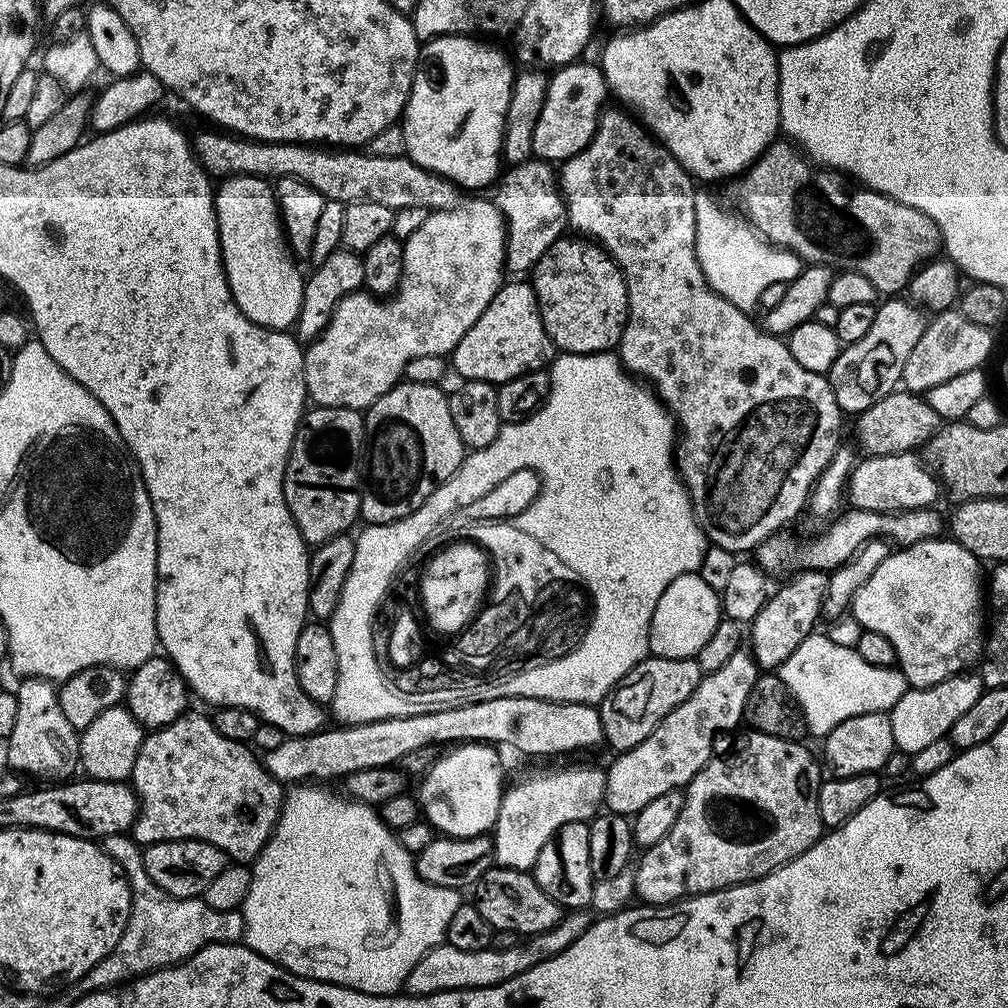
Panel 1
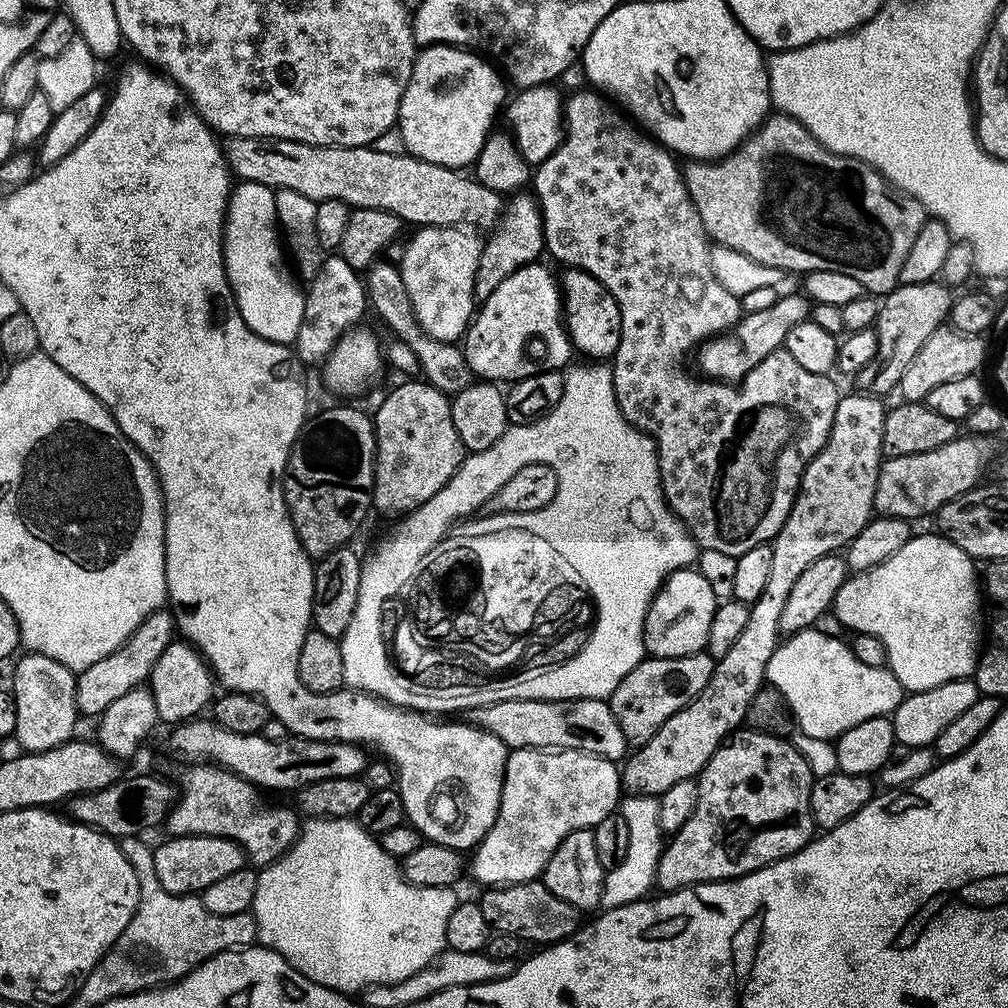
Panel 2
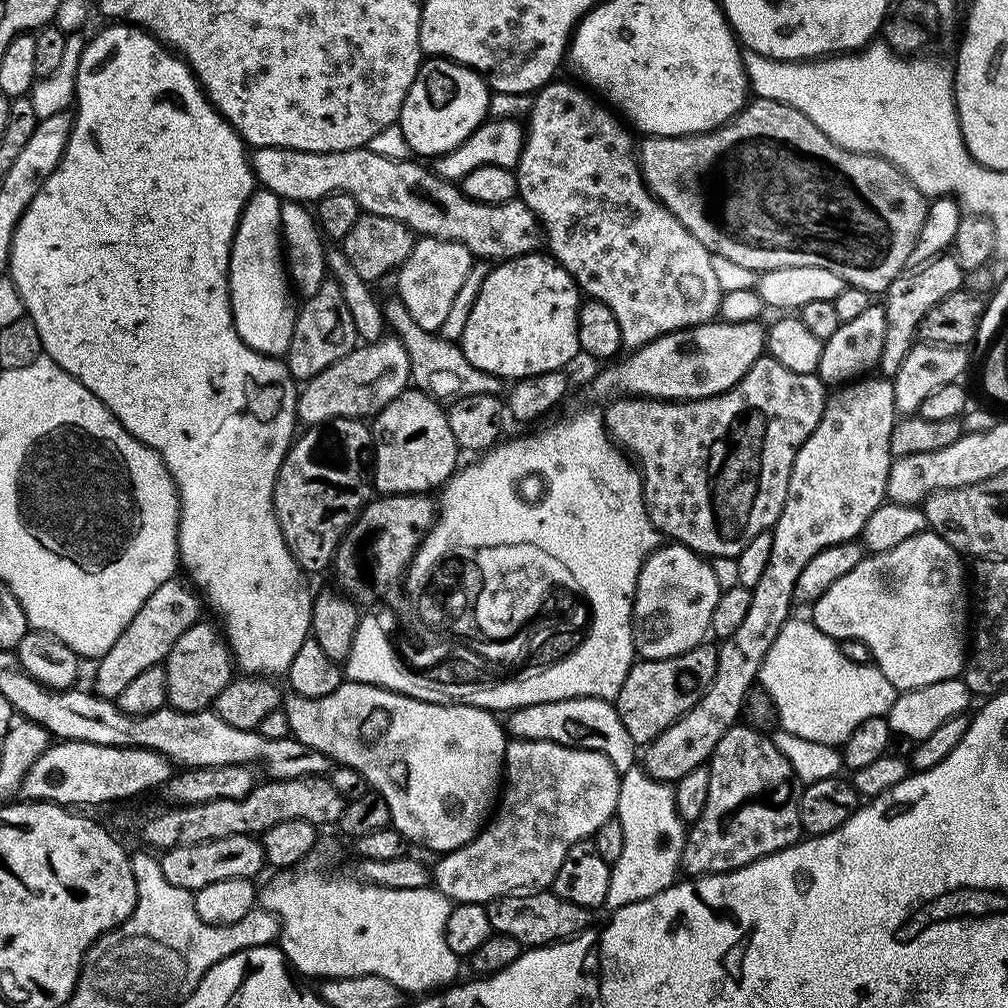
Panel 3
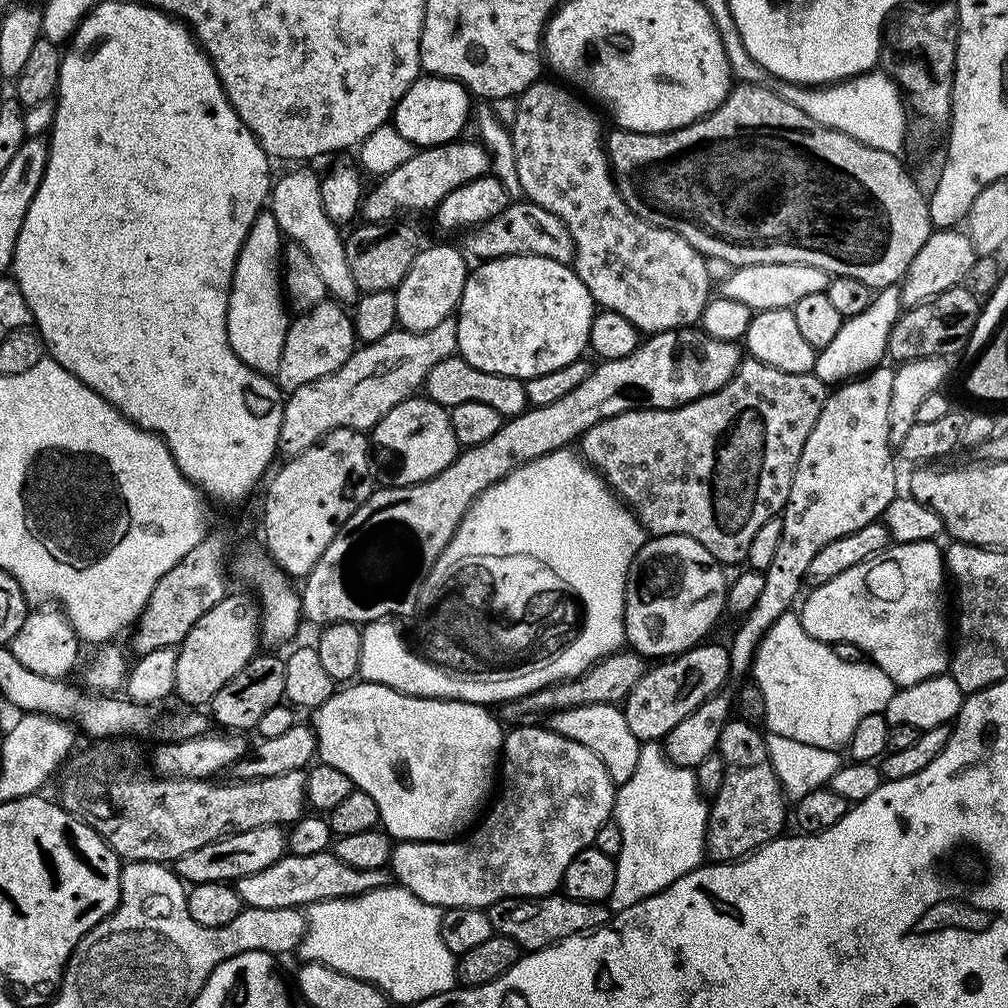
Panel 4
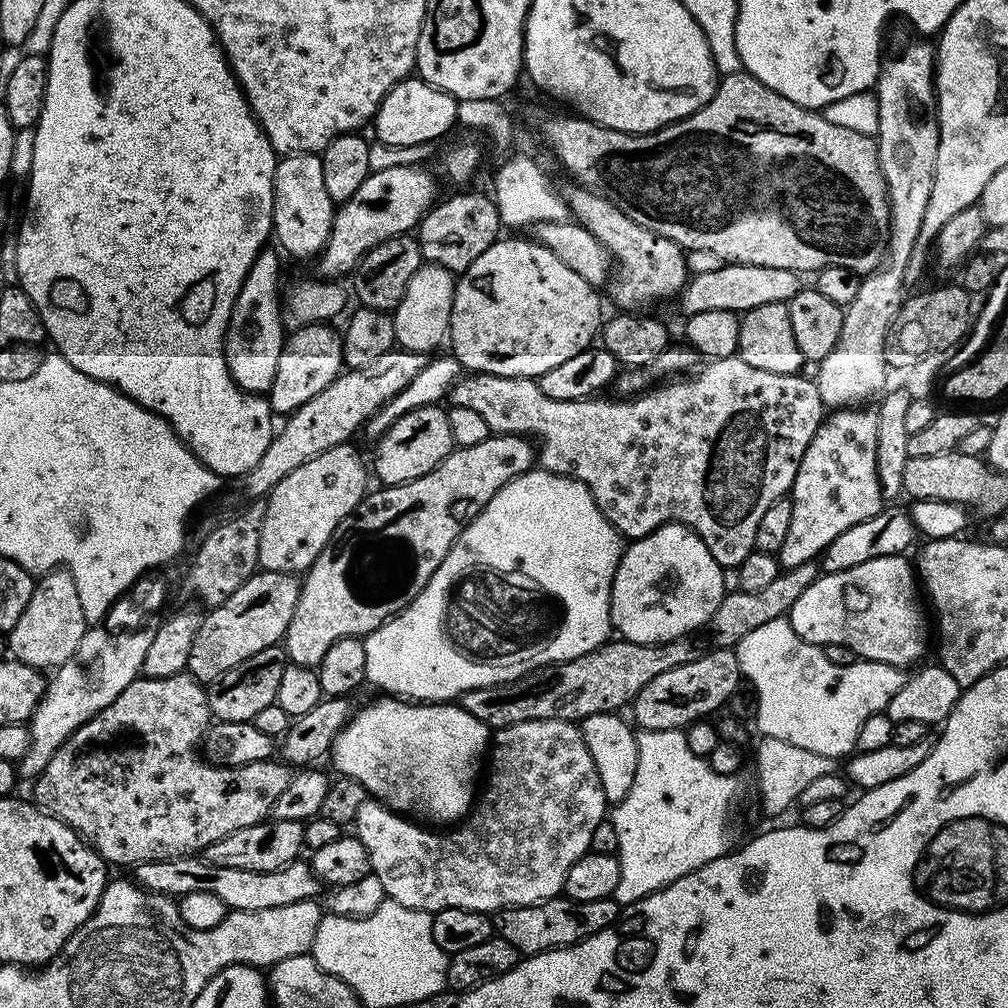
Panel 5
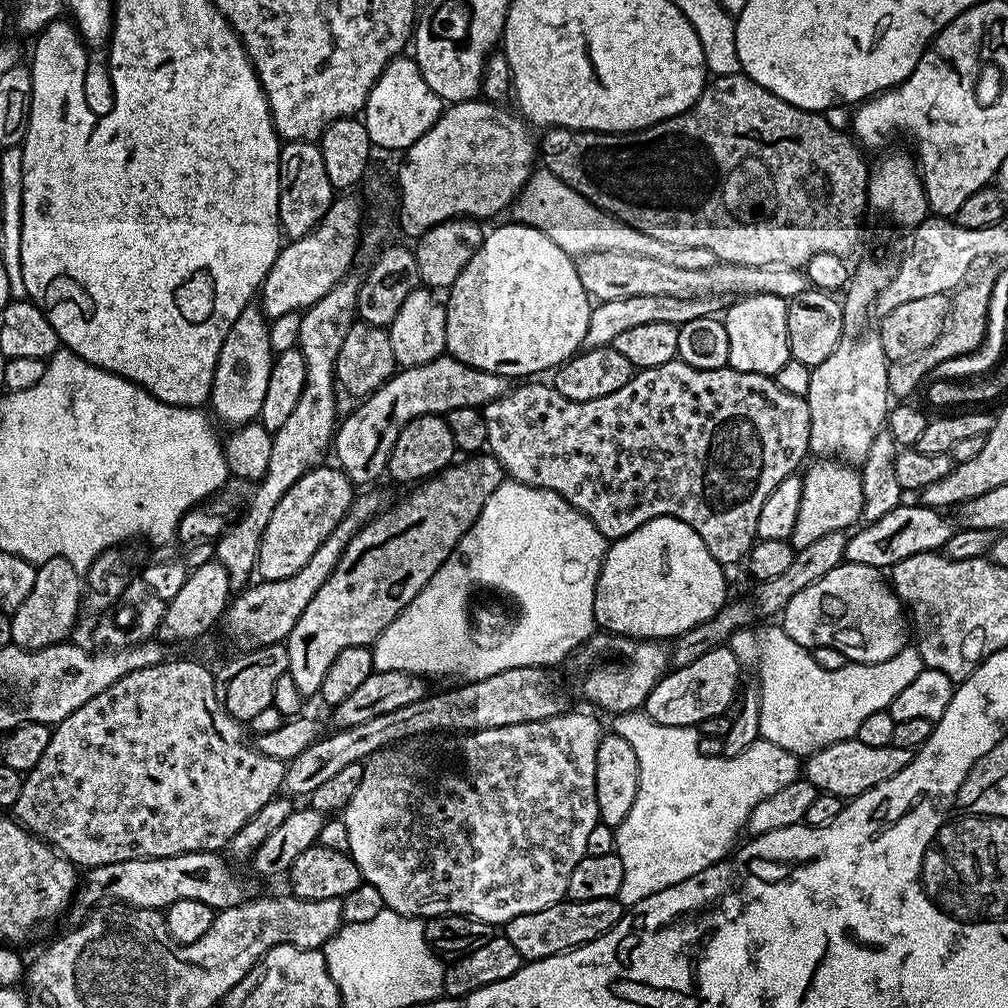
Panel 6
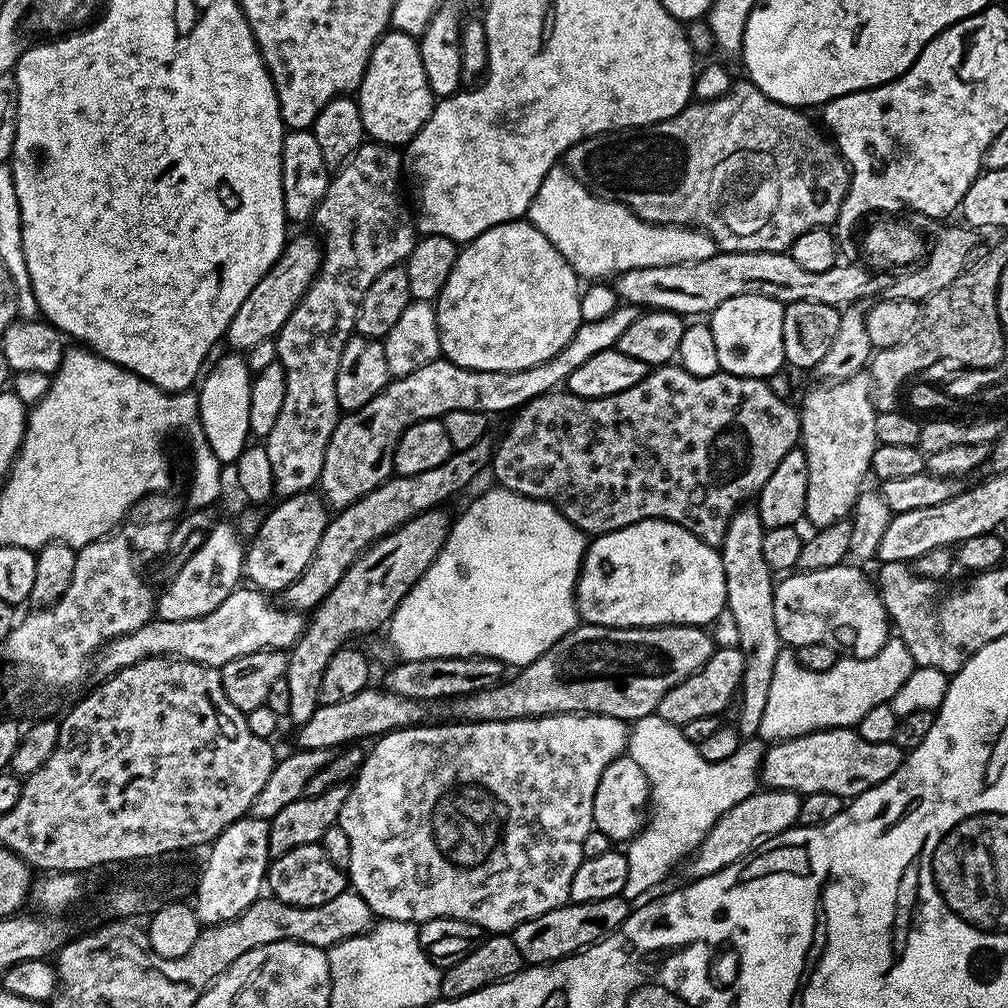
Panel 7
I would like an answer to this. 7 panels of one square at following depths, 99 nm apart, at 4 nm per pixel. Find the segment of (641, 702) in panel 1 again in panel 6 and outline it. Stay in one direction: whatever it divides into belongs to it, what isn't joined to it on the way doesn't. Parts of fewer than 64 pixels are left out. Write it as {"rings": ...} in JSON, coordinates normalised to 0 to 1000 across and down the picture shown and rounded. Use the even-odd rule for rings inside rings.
{"rings":[[[725,642],[704,645],[704,649],[696,649],[696,653],[692,653],[692,657],[685,657],[685,661],[668,662],[660,667],[649,685],[645,685],[637,704],[649,712],[649,716],[657,716],[657,720],[693,720],[700,712],[721,707],[726,693],[728,698],[735,682],[734,663],[736,656],[726,648]]]}

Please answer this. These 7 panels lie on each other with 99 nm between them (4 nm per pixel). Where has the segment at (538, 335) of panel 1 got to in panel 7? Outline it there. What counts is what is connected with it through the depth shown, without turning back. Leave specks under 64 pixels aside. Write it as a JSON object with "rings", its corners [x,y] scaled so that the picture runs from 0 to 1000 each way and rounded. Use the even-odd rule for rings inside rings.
{"rings":[[[515,217],[490,224],[455,247],[450,264],[431,299],[439,356],[466,367],[509,369],[534,363],[550,355],[569,335],[577,319],[576,289],[576,275],[527,220]]]}

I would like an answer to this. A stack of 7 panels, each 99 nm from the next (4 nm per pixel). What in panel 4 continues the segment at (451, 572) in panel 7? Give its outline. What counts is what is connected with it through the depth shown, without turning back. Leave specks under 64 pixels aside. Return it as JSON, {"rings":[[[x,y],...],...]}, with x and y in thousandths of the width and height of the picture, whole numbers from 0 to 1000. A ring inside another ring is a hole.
{"rings":[[[556,444],[553,448],[542,450],[525,460],[513,462],[508,469],[500,472],[492,480],[487,480],[473,496],[464,503],[464,508],[458,514],[454,526],[446,534],[442,546],[431,558],[425,570],[428,575],[440,575],[444,563],[456,556],[456,552],[469,552],[475,548],[528,548],[528,552],[536,552],[536,556],[544,556],[563,579],[571,582],[571,587],[579,591],[583,598],[583,623],[556,655],[548,655],[544,663],[532,663],[523,673],[513,675],[491,675],[490,677],[465,677],[465,675],[448,675],[433,667],[433,663],[425,663],[417,659],[413,651],[405,651],[401,647],[401,639],[397,639],[396,622],[389,617],[370,617],[359,623],[359,653],[357,654],[356,674],[366,679],[387,681],[404,690],[418,690],[424,694],[457,694],[467,698],[495,700],[502,694],[512,694],[516,690],[526,688],[542,679],[551,679],[557,675],[565,675],[575,671],[581,664],[587,662],[608,647],[614,647],[620,642],[619,634],[619,586],[623,576],[623,566],[628,554],[639,541],[641,529],[639,523],[631,517],[626,504],[618,499],[614,492],[604,484],[594,468],[586,460],[580,458],[570,447]]]}

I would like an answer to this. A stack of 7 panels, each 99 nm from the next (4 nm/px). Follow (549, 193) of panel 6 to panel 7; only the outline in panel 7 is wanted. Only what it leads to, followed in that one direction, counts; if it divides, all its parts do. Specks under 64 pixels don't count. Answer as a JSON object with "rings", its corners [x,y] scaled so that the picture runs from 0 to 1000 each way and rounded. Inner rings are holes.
{"rings":[[[559,165],[544,170],[522,214],[576,276],[607,276],[637,264],[696,260],[696,256],[704,256],[712,249],[708,236],[704,236],[701,230],[686,224],[646,222],[634,218],[620,202],[589,193],[586,187],[577,185],[577,181]]]}

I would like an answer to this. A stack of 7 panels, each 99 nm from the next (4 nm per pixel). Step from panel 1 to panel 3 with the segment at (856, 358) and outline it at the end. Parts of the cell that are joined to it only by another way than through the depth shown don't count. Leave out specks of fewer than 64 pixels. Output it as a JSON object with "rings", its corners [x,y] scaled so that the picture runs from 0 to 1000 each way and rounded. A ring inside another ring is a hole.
{"rings":[[[938,252],[927,256],[908,268],[898,269],[882,284],[879,297],[876,299],[879,319],[879,335],[875,344],[875,351],[871,362],[874,374],[884,375],[891,371],[891,363],[895,363],[895,355],[910,340],[915,315],[928,302],[935,300],[942,292],[953,289],[956,285],[957,268],[948,258],[947,253]]]}

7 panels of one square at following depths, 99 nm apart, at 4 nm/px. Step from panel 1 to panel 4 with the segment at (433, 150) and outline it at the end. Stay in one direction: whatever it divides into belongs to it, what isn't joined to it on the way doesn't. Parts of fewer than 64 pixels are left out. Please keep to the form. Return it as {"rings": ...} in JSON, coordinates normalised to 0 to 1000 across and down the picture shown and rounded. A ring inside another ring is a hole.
{"rings":[[[418,74],[395,101],[391,124],[401,137],[418,148],[451,140],[464,119],[464,99],[466,100],[464,88],[452,79],[443,79],[440,75]]]}

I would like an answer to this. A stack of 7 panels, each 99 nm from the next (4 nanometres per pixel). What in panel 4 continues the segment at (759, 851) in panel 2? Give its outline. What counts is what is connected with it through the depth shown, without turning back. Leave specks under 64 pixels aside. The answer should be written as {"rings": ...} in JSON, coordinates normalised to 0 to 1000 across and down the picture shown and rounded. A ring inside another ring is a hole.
{"rings":[[[726,712],[718,719],[714,729],[712,749],[718,753],[722,767],[716,776],[716,784],[705,791],[698,832],[701,848],[707,854],[737,853],[757,837],[763,837],[775,828],[779,824],[778,816],[781,813],[783,816],[784,802],[780,797],[778,782],[768,768],[768,760],[762,753],[754,724],[741,714]]]}

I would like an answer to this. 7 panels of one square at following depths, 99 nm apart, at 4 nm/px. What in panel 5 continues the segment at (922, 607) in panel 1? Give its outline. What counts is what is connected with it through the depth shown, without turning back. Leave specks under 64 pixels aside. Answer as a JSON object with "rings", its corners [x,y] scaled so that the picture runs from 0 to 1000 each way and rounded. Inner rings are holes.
{"rings":[[[900,551],[863,554],[863,558],[855,558],[855,562],[811,571],[809,577],[800,581],[800,586],[793,591],[792,597],[788,597],[780,613],[800,637],[814,641],[818,639],[843,641],[843,645],[847,645],[850,652],[885,659],[897,665],[900,664],[900,659],[915,654],[917,646],[921,643],[923,619],[922,616],[921,619],[917,616],[912,590],[914,591],[911,586],[911,571],[907,566],[906,557]]]}

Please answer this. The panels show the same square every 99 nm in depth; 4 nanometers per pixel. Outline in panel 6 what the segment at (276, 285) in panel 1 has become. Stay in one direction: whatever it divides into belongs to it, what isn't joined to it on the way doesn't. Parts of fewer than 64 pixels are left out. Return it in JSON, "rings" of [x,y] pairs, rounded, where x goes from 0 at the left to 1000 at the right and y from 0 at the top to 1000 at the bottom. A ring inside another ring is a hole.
{"rings":[[[247,304],[236,312],[232,323],[228,323],[228,331],[224,331],[224,339],[220,339],[220,347],[216,347],[216,359],[210,376],[210,392],[208,405],[214,408],[214,413],[226,423],[241,423],[255,416],[260,407],[260,398],[264,395],[264,382],[268,379],[268,367],[272,350],[266,334],[267,318],[257,305]]]}

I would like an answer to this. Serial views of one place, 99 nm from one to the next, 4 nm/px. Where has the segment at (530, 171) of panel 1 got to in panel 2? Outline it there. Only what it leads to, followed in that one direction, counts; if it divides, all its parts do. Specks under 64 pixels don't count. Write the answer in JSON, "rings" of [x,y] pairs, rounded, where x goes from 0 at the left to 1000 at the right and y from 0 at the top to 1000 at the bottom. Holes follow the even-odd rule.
{"rings":[[[520,188],[511,191],[501,201],[500,213],[496,215],[496,221],[492,223],[488,233],[492,234],[479,239],[474,272],[470,272],[470,292],[476,300],[486,296],[486,292],[490,292],[498,279],[510,272],[510,268],[531,261],[536,256],[535,253],[539,253],[540,225],[537,224],[536,206],[531,195]]]}

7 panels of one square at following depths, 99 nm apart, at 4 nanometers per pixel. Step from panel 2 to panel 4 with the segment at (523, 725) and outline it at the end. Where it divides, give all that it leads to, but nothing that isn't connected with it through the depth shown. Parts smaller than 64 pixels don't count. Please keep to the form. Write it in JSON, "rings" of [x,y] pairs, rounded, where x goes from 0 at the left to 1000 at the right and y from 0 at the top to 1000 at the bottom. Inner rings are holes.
{"rings":[[[612,699],[569,700],[548,707],[543,711],[542,718],[549,726],[558,728],[569,736],[577,736],[577,740],[589,744],[589,748],[593,748],[593,752],[597,752],[608,778],[612,780],[620,778],[625,772],[625,768],[629,768],[629,764],[633,764],[633,748],[637,735],[629,732],[629,727],[625,725],[618,705]]]}

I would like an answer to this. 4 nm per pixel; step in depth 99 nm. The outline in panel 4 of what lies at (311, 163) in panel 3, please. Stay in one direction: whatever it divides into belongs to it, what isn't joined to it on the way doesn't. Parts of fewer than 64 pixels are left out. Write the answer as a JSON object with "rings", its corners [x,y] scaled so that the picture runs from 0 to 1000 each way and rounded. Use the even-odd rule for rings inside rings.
{"rings":[[[523,196],[506,200],[498,212],[486,216],[481,222],[469,226],[458,241],[458,246],[465,255],[473,254],[473,259],[493,258],[499,254],[537,254],[546,256],[555,262],[568,261],[571,245],[565,236],[565,228],[554,216],[554,212],[546,212],[546,208],[538,208],[538,204],[529,202]]]}

